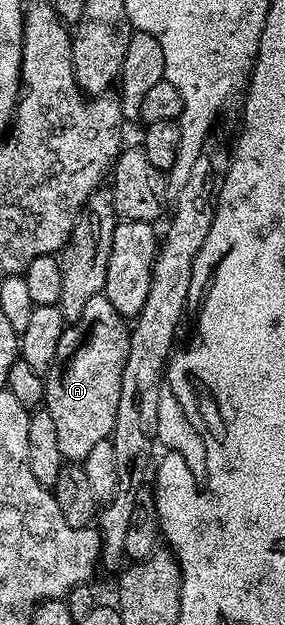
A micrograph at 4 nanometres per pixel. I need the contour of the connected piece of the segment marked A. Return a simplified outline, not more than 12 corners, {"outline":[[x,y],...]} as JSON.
{"outline":[[102,293],[61,335],[43,407],[61,458],[112,436],[130,330]]}

